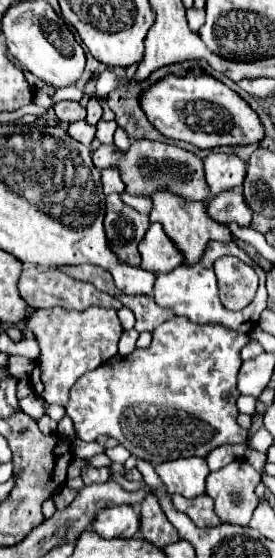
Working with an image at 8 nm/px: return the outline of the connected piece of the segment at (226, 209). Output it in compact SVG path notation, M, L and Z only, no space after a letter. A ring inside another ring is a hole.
M226 190L224 194L216 194L216 198L210 198L206 204L208 216L216 222L222 222L224 226L230 226L236 222L238 226L248 228L252 220L252 210L244 202L244 194L240 190Z

